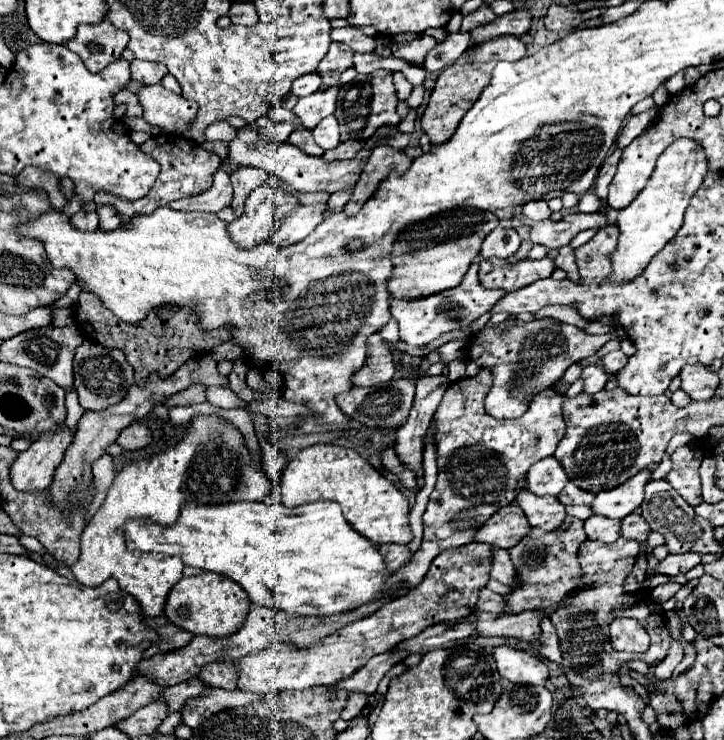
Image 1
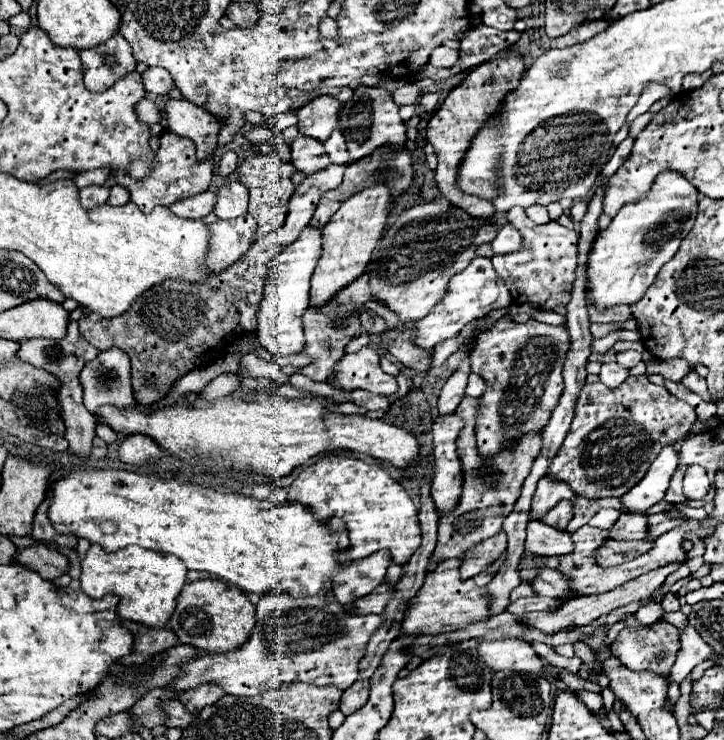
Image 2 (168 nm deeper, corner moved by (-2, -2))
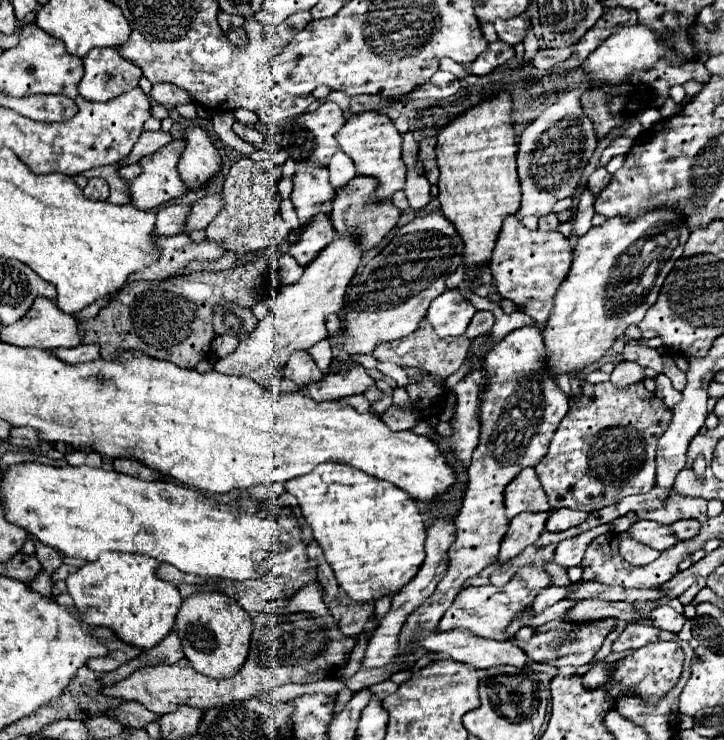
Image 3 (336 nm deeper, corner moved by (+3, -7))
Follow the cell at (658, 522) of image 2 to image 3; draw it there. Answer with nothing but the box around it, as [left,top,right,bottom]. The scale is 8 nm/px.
[670,520,700,540]

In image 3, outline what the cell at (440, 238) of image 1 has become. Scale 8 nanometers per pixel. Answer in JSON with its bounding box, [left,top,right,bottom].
[340,212,462,354]

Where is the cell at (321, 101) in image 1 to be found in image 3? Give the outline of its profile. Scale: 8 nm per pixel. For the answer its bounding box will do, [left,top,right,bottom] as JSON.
[282,102,346,166]

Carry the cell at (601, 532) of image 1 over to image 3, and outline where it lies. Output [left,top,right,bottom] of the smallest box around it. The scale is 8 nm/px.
[628,520,678,552]

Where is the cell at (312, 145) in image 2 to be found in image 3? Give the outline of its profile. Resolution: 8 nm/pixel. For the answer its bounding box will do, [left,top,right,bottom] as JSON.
[290,162,336,226]

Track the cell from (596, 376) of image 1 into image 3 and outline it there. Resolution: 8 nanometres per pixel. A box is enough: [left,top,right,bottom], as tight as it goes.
[610,362,646,386]

